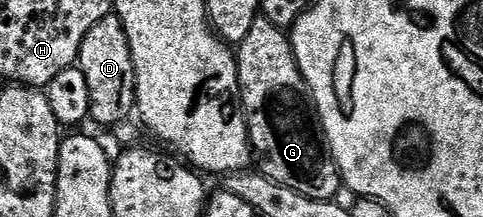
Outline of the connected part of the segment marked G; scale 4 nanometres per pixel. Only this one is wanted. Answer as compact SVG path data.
M259 17L252 21L248 37L244 37L244 41L237 44L236 54L242 109L246 113L250 146L257 170L274 183L296 189L296 193L304 193L304 197L312 197L316 201L334 200L336 193L344 186L342 174L338 171L330 146L324 142L318 106L314 104L314 96L310 94L306 78L300 73L300 65L294 56L294 46L290 44L289 34L283 28L272 25L272 21Z

